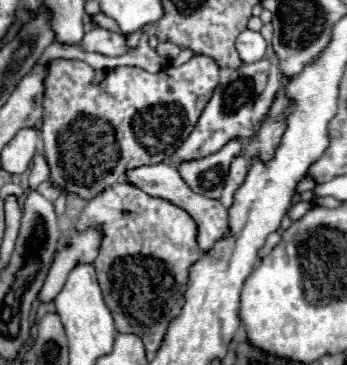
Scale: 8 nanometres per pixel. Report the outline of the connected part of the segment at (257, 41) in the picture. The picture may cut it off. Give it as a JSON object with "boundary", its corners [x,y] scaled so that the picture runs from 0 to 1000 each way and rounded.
{"boundary":[[[706,82],[683,99],[683,142],[706,175],[752,164],[764,153],[764,137],[769,137],[769,121],[764,121],[752,88]]]}

